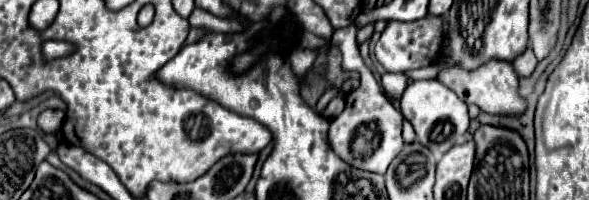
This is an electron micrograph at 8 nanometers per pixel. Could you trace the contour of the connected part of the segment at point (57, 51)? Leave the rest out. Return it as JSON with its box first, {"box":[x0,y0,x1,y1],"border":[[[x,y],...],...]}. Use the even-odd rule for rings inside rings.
{"box":[43,41,75,59],"border":[[[47,41],[43,47],[43,53],[47,59],[55,59],[55,57],[63,57],[63,55],[71,55],[75,51],[75,47],[67,41]]]}

